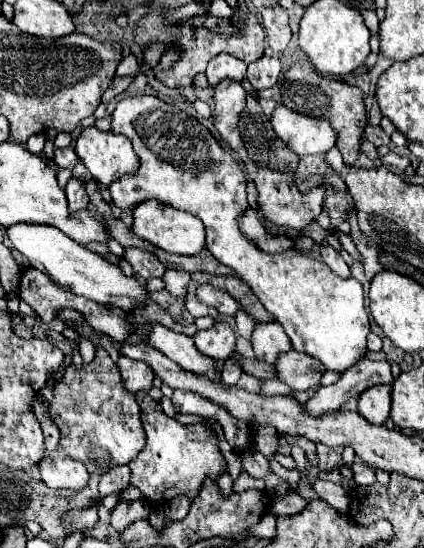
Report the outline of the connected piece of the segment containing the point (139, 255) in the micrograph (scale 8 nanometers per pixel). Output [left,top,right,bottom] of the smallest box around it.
[124,247,166,279]

